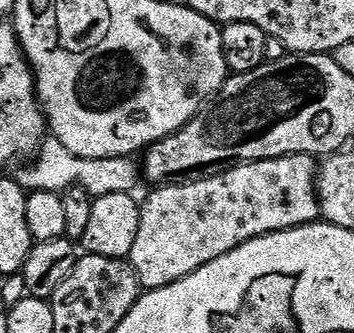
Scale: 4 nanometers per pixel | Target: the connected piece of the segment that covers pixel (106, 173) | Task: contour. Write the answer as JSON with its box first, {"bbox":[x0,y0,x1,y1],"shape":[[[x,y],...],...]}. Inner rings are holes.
{"bbox":[17,136,141,199],"shape":[[[54,136],[44,137],[33,161],[35,163],[32,166],[25,167],[17,174],[19,185],[28,192],[40,190],[62,194],[73,186],[80,186],[91,194],[92,199],[97,199],[110,194],[131,194],[134,186],[141,182],[141,170],[134,157],[82,158],[69,152],[69,148],[65,148],[65,144],[61,144],[61,140]]]}

